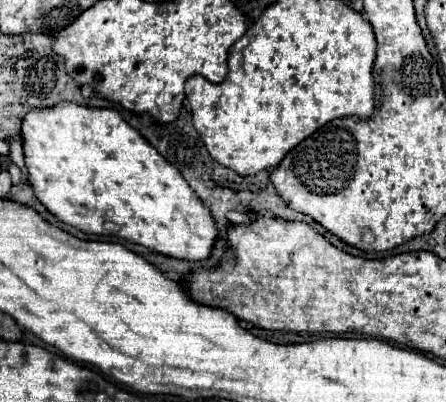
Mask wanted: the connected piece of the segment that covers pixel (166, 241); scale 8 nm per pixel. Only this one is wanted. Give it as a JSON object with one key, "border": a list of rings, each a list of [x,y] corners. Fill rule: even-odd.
{"border":[[[63,101],[53,107],[35,107],[21,123],[21,137],[25,167],[35,197],[59,221],[95,235],[103,235],[103,223],[113,221],[119,225],[119,237],[145,245],[151,251],[189,261],[209,257],[217,237],[211,213],[201,205],[183,175],[165,161],[159,151],[151,147],[115,109],[91,109],[71,101]]]}

